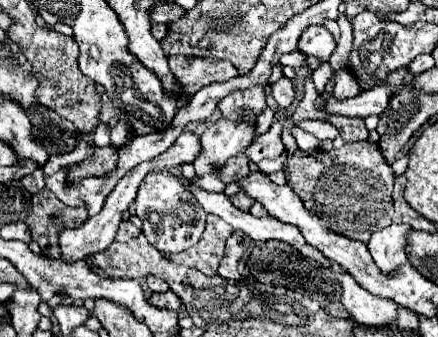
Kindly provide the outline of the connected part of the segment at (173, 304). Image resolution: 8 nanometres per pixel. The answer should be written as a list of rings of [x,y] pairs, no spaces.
[[[171,290],[165,292],[165,294],[151,294],[149,302],[151,302],[153,306],[165,308],[165,310],[179,310],[179,306],[181,306],[179,296],[175,296]]]

